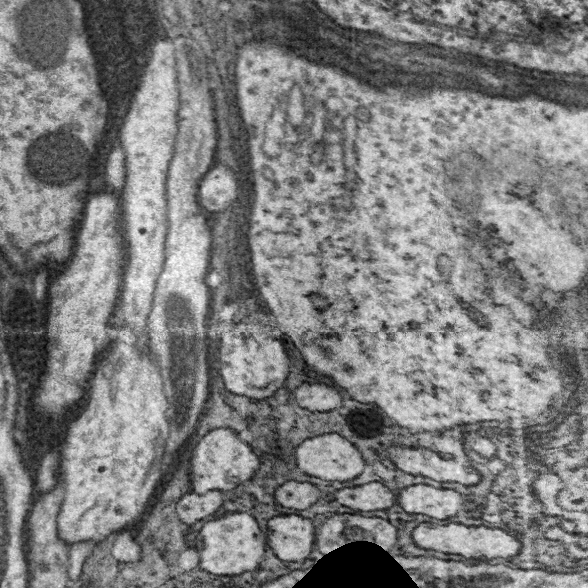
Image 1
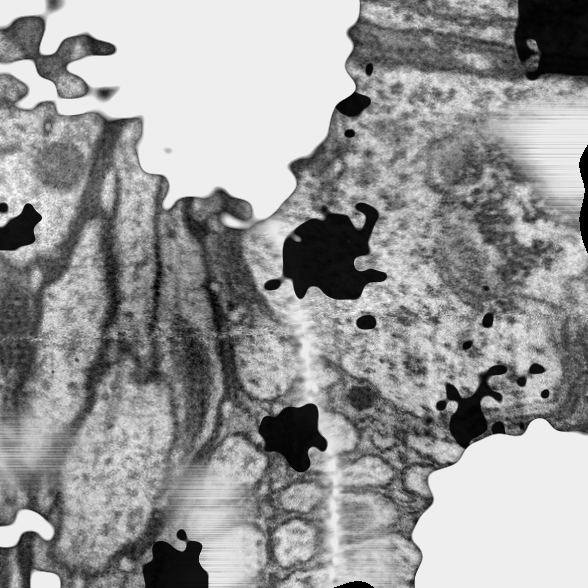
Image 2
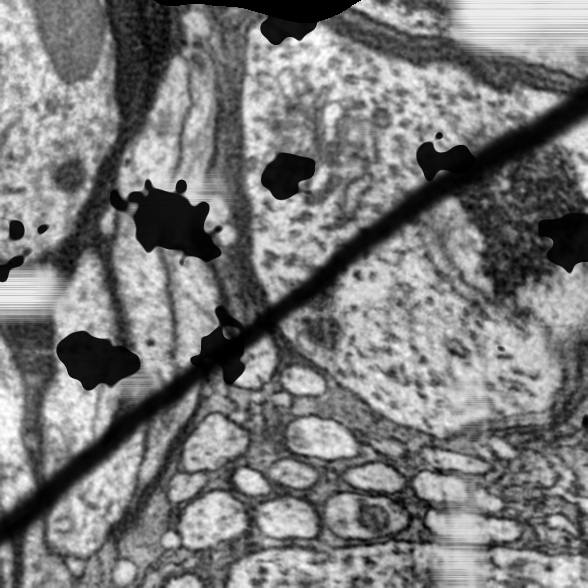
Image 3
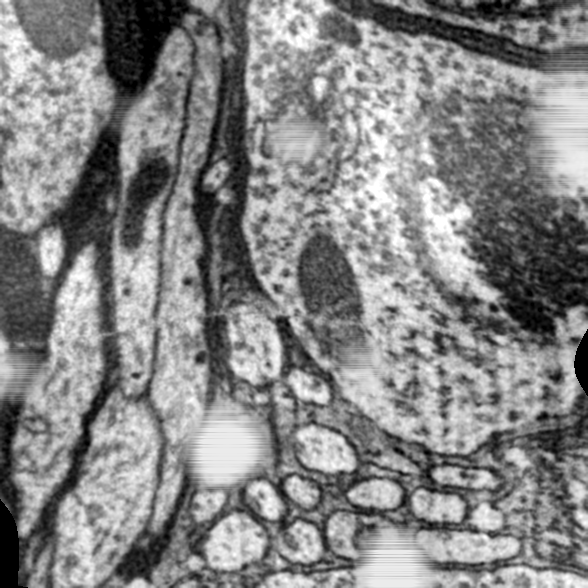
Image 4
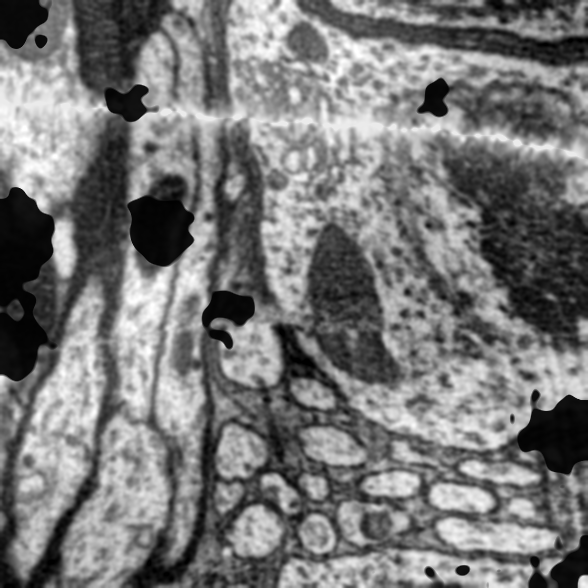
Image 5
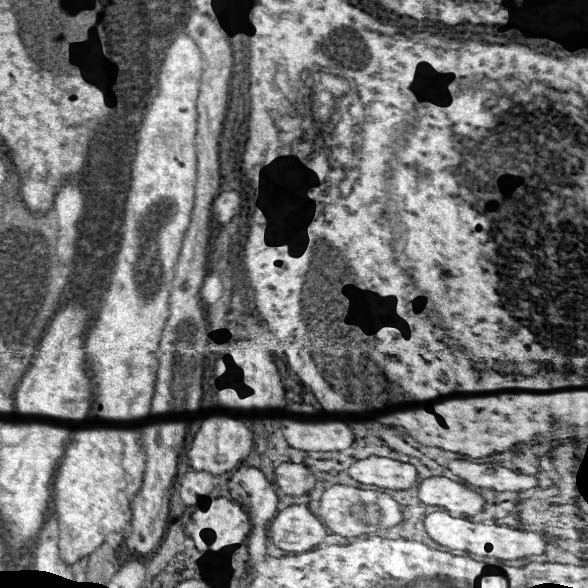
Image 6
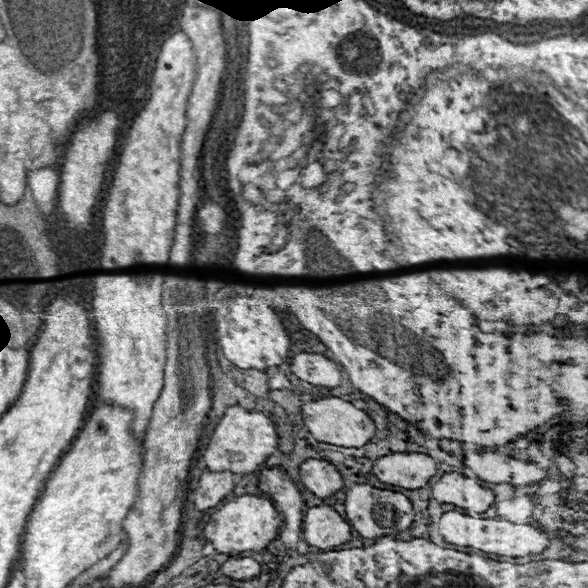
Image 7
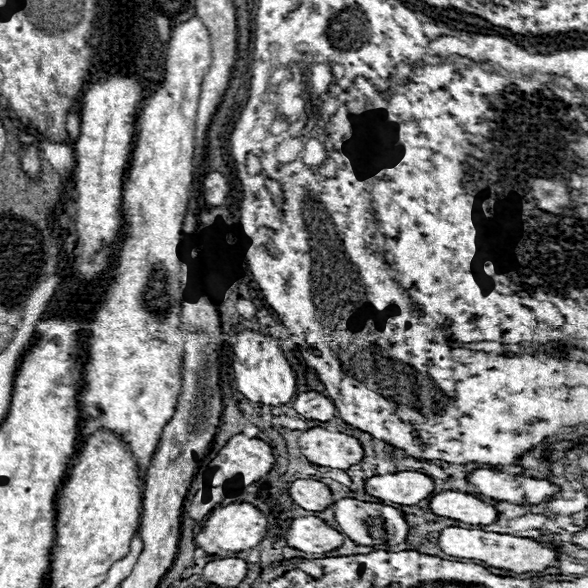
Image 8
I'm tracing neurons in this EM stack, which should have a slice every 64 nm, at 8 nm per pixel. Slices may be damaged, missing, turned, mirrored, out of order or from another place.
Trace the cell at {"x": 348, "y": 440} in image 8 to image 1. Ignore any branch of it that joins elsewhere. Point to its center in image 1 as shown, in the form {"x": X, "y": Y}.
{"x": 331, "y": 458}

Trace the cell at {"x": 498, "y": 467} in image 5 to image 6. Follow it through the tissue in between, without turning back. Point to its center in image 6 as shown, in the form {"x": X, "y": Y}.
{"x": 487, "y": 476}

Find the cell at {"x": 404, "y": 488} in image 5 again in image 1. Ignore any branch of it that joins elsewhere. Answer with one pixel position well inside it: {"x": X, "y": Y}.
{"x": 373, "y": 496}

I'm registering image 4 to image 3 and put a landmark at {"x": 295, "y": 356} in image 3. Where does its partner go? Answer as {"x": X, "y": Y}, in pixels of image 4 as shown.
{"x": 302, "y": 358}

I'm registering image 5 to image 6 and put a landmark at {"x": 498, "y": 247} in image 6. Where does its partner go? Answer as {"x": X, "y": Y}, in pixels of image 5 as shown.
{"x": 493, "y": 231}

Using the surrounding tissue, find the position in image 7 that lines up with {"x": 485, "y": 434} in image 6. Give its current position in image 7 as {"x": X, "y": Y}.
{"x": 491, "y": 417}

